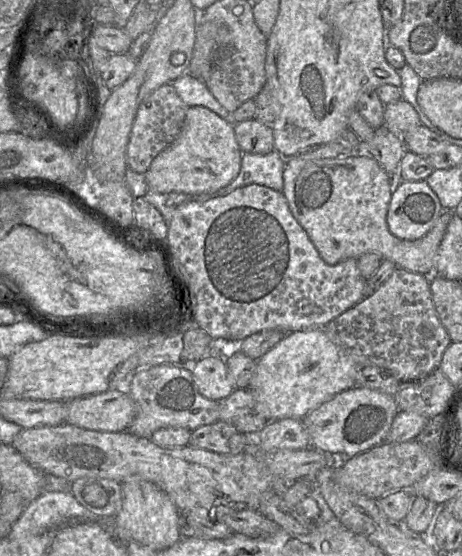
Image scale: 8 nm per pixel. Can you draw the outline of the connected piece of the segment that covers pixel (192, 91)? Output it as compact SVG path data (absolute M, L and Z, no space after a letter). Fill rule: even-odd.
M185 73L172 82L178 96L188 106L203 106L230 121L232 112L226 110L209 91L203 80Z

